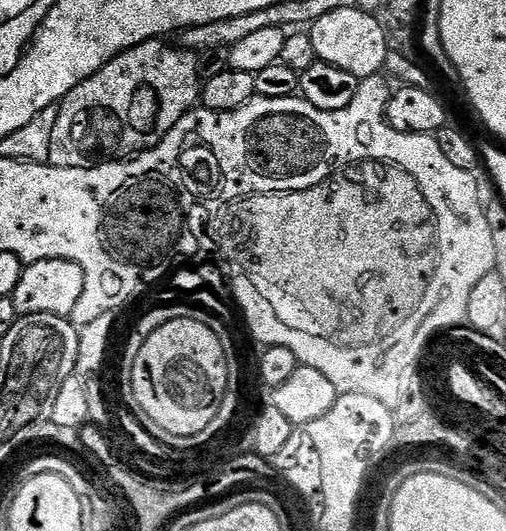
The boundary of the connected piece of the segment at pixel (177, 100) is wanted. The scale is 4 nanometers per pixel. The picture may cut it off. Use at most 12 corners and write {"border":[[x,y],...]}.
{"border":[[146,41],[59,105],[49,162],[154,149],[201,97],[199,57]]}

